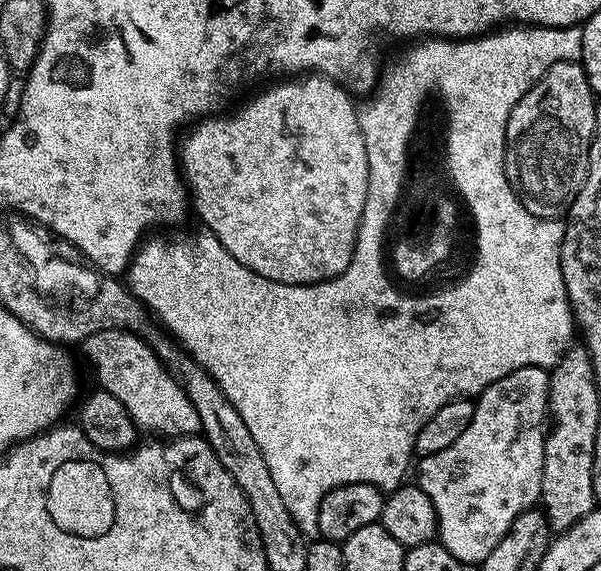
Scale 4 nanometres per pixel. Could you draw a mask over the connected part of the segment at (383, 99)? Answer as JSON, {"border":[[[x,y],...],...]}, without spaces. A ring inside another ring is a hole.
{"border":[[[505,26],[500,30],[487,32],[484,36],[425,38],[420,41],[420,44],[421,48],[407,49],[405,57],[392,65],[395,69],[395,82],[391,86],[379,86],[375,95],[369,98],[374,100],[367,101],[365,108],[363,104],[359,112],[369,163],[369,189],[366,202],[368,209],[365,211],[365,216],[369,220],[385,220],[385,228],[381,228],[381,248],[377,248],[377,256],[381,256],[381,260],[359,260],[352,257],[343,274],[318,284],[271,282],[247,270],[247,266],[240,264],[212,232],[201,230],[198,236],[150,235],[134,252],[127,269],[129,291],[136,295],[149,312],[164,325],[168,335],[189,351],[186,352],[188,359],[202,364],[209,371],[211,378],[215,378],[215,382],[231,402],[231,406],[239,410],[239,418],[247,422],[247,430],[251,430],[251,438],[255,438],[259,450],[263,450],[263,458],[267,458],[267,470],[271,470],[271,479],[275,481],[275,486],[279,490],[279,498],[283,498],[283,506],[287,506],[287,514],[291,514],[295,526],[299,526],[299,530],[309,542],[321,536],[319,506],[331,490],[344,484],[370,484],[381,489],[382,493],[388,494],[401,487],[406,479],[405,471],[408,468],[410,471],[411,461],[415,456],[419,430],[427,422],[427,418],[431,418],[431,414],[435,414],[435,410],[442,408],[448,400],[476,398],[490,384],[499,382],[499,378],[520,368],[551,370],[564,358],[575,340],[575,321],[567,298],[567,290],[563,286],[561,269],[561,247],[565,225],[561,220],[544,220],[525,209],[505,173],[505,135],[507,118],[511,110],[521,101],[523,94],[527,94],[527,90],[531,90],[531,86],[535,86],[535,82],[543,78],[549,67],[555,66],[555,62],[564,60],[580,61],[583,46],[581,28]],[[435,168],[453,168],[453,172],[457,172],[457,184],[461,184],[461,188],[465,188],[465,196],[473,200],[473,212],[477,212],[477,224],[481,224],[481,244],[479,244],[479,230],[467,224],[457,212],[451,212],[449,220],[439,228],[441,242],[435,244],[433,248],[429,248],[419,236],[417,232],[419,216],[437,202],[437,188],[397,188],[396,184],[435,184]]]}

